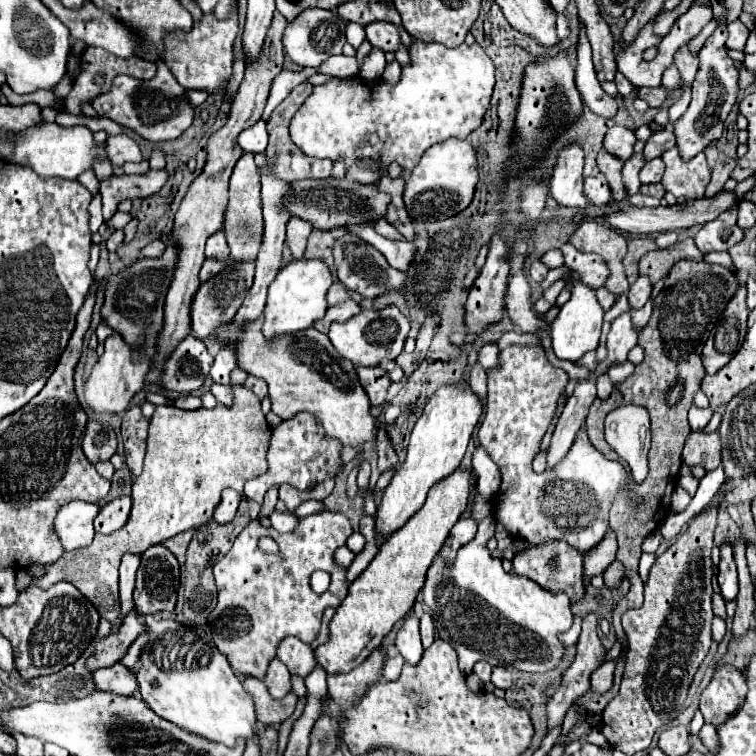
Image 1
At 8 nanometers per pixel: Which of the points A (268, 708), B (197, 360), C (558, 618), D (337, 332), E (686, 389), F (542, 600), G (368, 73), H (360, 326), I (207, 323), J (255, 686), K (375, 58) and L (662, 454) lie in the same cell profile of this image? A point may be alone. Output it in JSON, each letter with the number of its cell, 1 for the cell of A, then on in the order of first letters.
{"A":1,"B":2,"C":3,"D":4,"E":5,"F":3,"G":6,"H":4,"I":7,"J":1,"K":6,"L":5}

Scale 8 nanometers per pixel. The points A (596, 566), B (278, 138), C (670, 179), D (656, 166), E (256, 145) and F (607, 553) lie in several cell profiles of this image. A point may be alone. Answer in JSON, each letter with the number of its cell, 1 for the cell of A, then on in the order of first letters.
{"A":1,"B":2,"C":3,"D":4,"E":5,"F":1}

